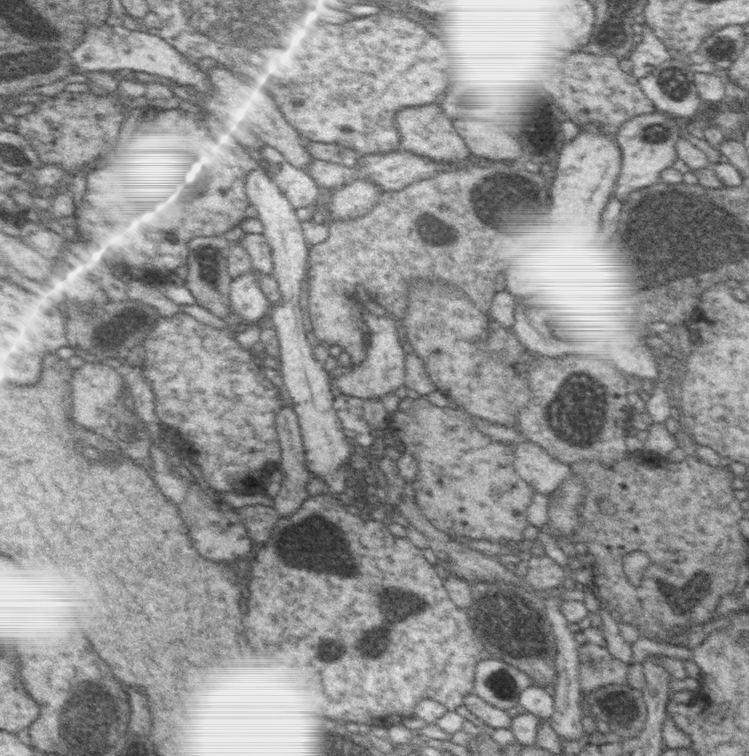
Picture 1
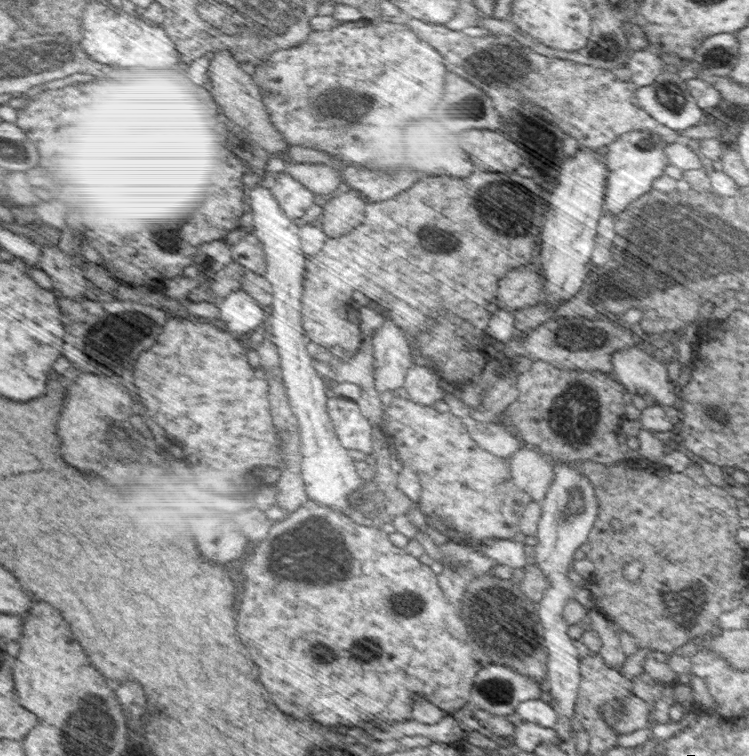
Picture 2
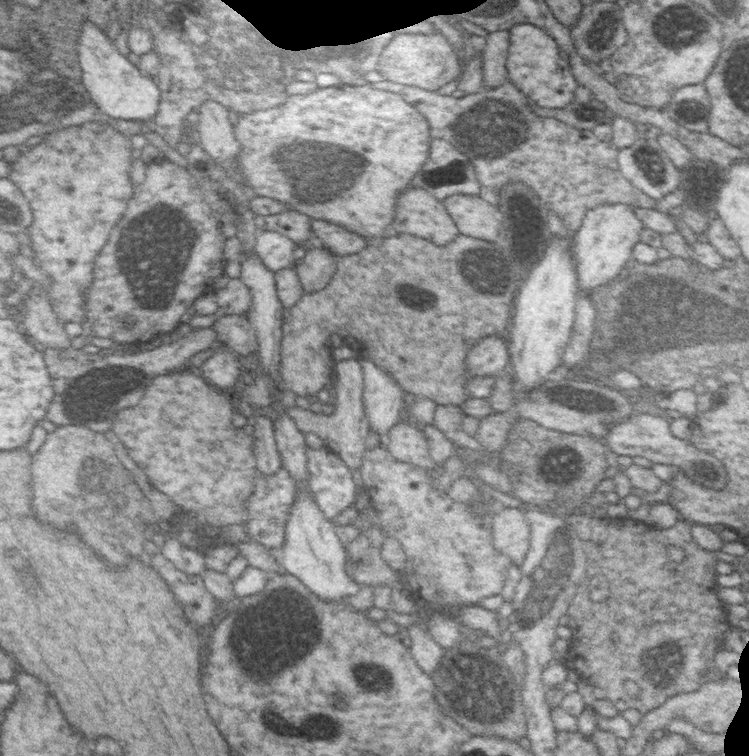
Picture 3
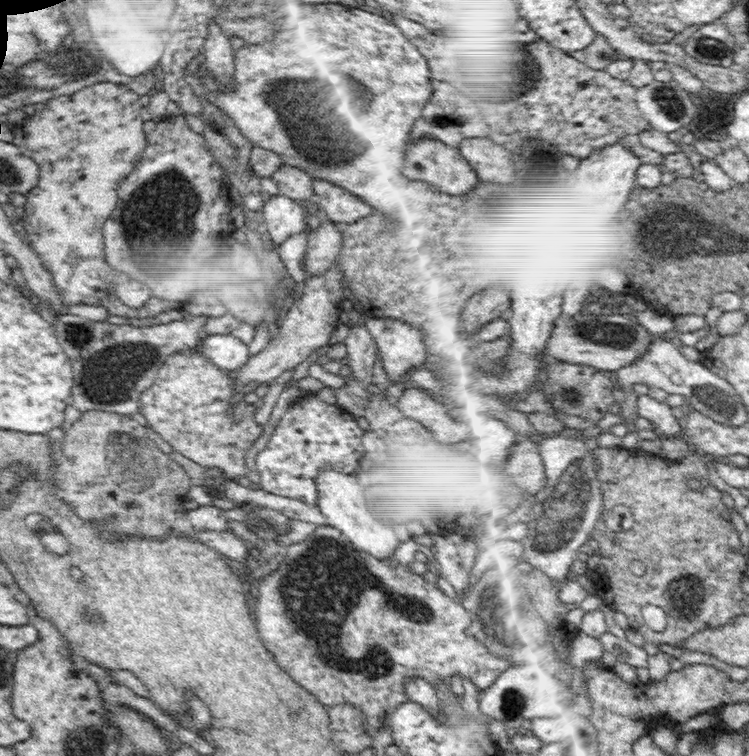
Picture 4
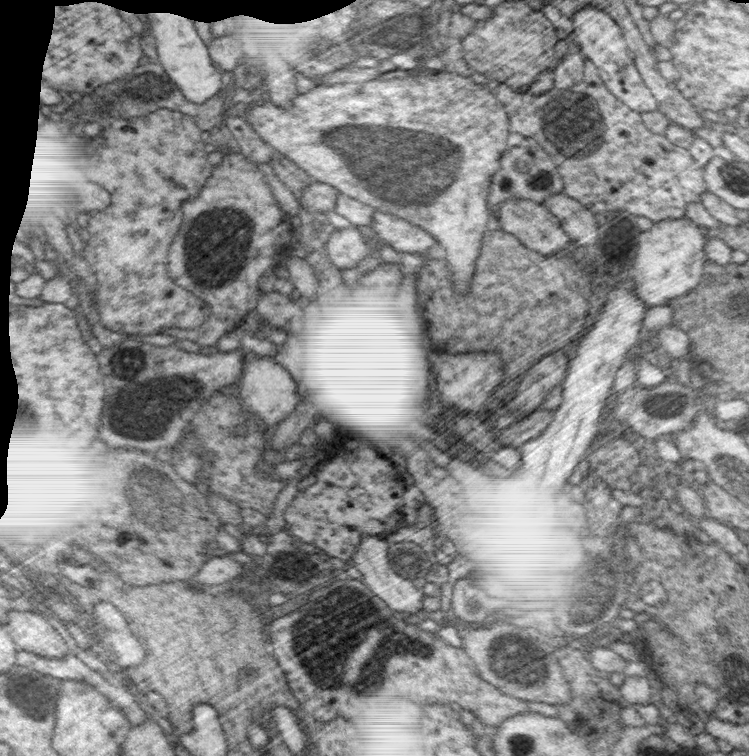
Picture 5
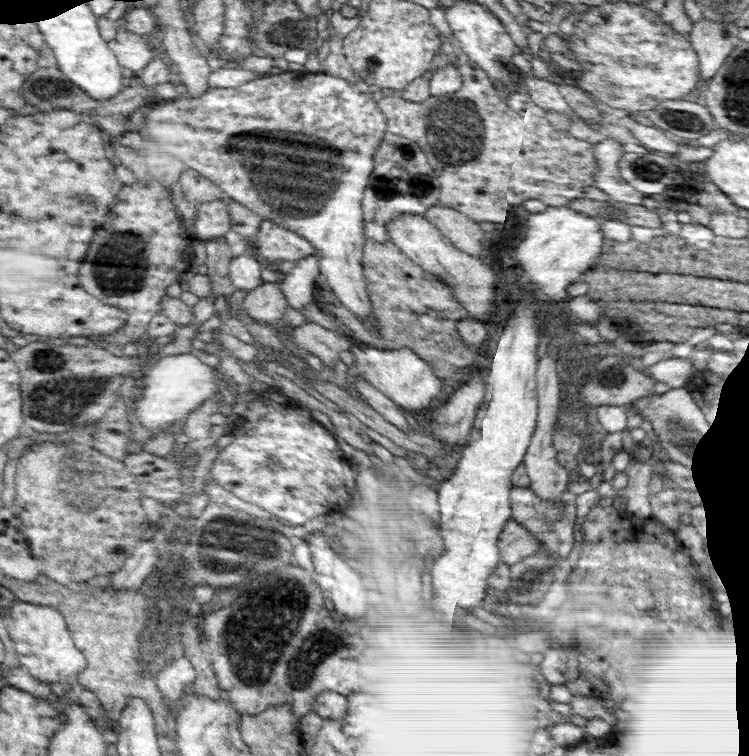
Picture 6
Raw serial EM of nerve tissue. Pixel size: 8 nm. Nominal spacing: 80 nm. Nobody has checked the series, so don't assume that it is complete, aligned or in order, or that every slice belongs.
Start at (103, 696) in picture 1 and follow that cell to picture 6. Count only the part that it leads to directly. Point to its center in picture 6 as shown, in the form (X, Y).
(22, 744)

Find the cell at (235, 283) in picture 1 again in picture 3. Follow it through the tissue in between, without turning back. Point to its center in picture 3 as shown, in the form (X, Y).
(222, 370)

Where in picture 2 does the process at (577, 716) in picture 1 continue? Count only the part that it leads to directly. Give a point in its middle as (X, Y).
(568, 512)

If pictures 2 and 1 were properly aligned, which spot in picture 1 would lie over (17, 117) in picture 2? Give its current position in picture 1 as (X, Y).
(13, 122)

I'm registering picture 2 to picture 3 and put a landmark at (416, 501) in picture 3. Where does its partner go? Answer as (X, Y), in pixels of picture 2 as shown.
(436, 443)

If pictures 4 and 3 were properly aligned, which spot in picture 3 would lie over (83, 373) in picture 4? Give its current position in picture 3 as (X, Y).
(65, 397)

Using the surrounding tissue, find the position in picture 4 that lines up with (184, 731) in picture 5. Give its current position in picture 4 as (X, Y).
(164, 706)

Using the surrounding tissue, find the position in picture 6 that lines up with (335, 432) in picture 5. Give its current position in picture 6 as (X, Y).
(256, 398)

